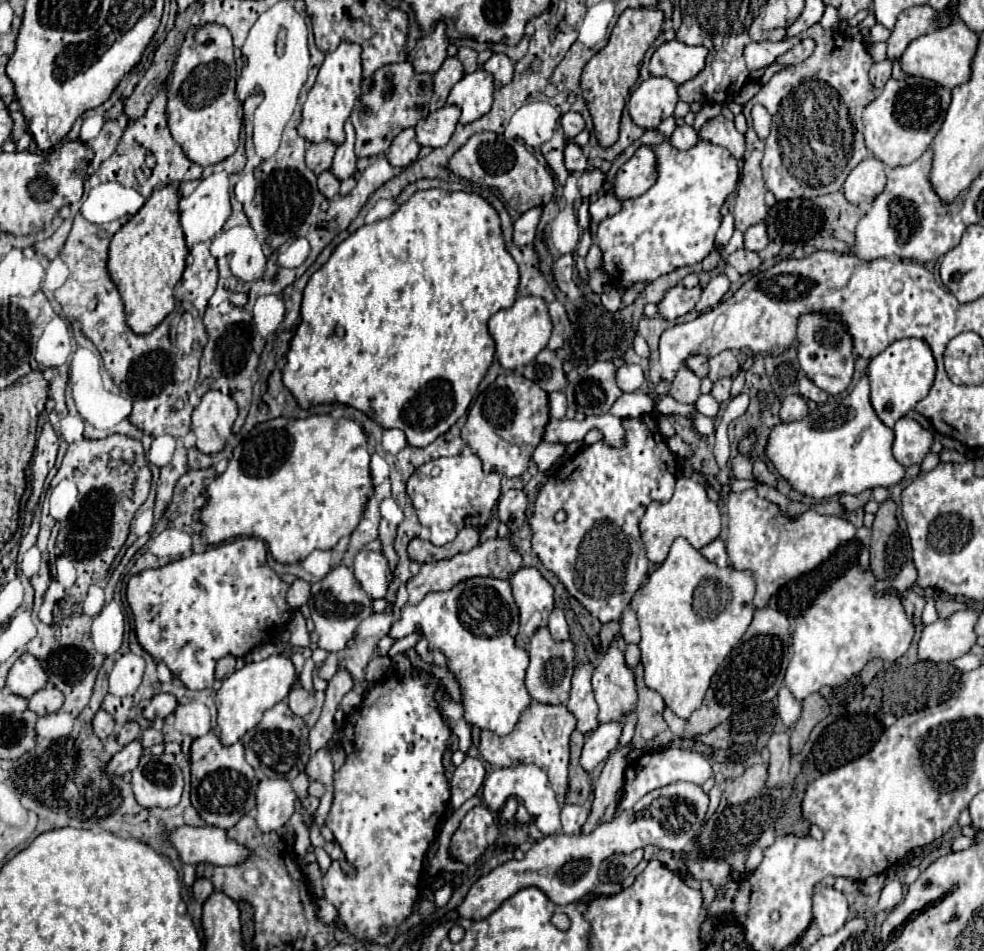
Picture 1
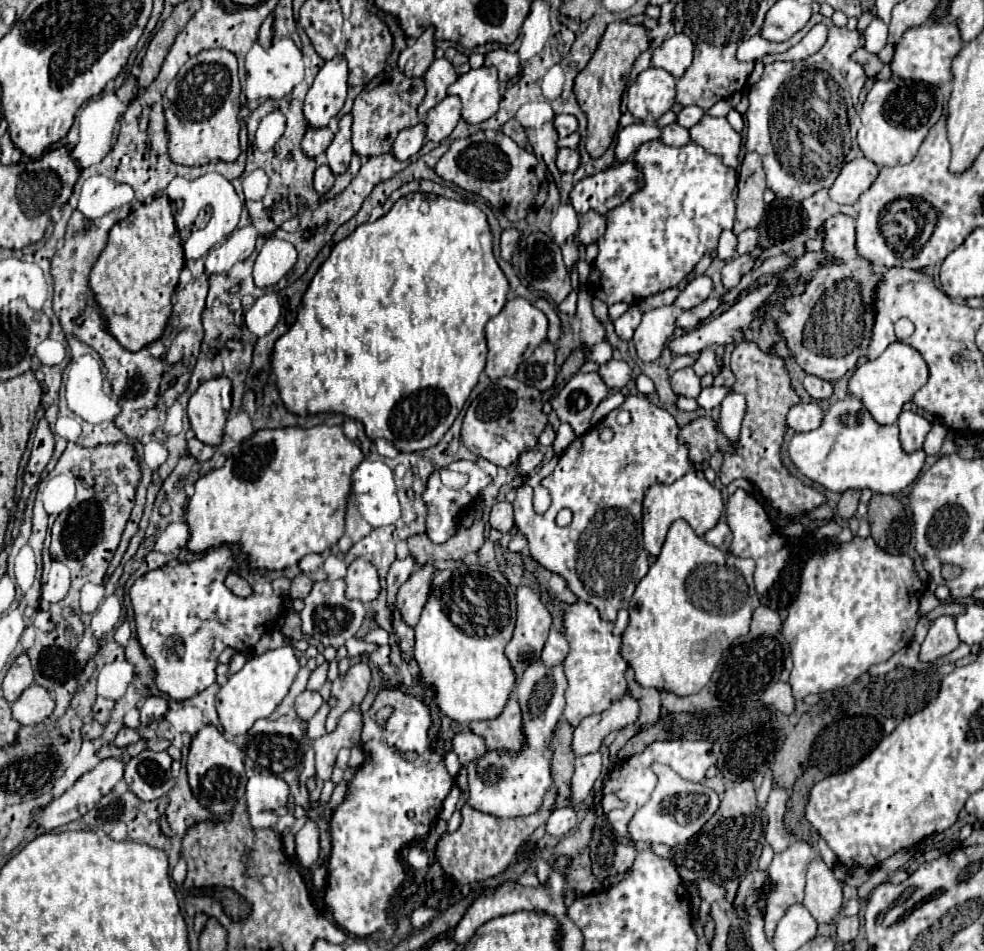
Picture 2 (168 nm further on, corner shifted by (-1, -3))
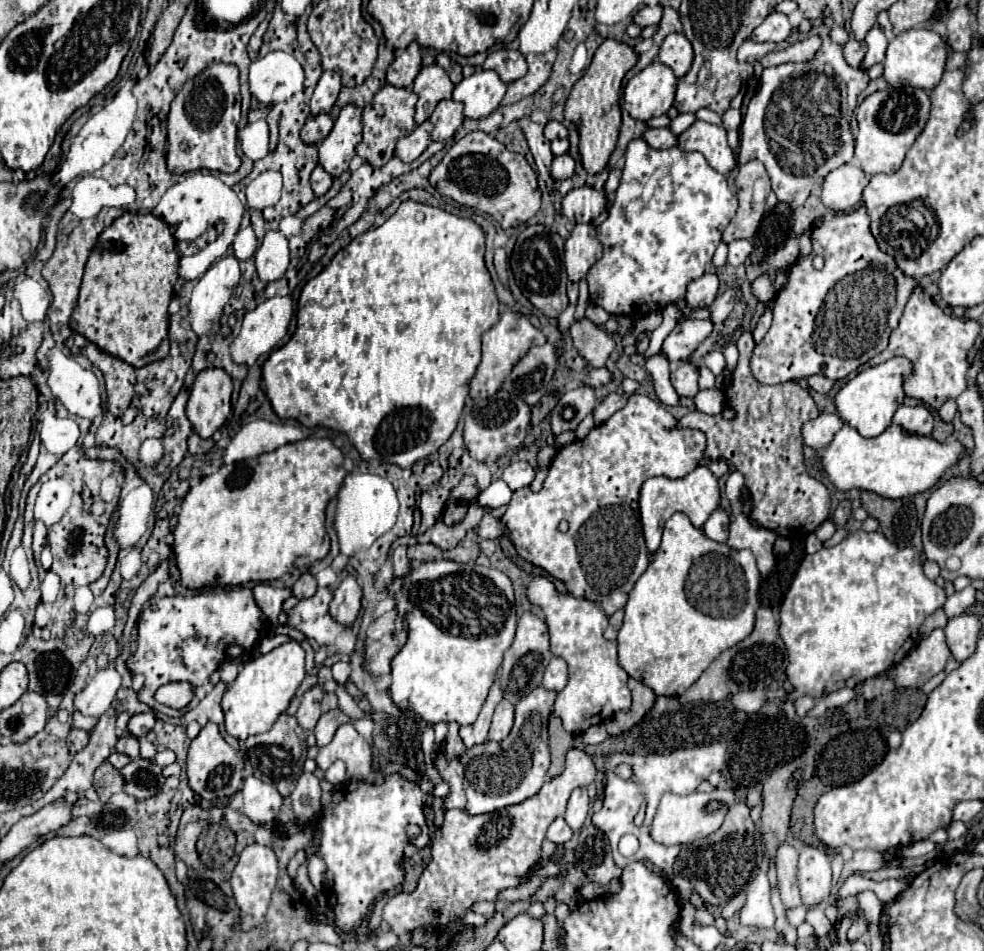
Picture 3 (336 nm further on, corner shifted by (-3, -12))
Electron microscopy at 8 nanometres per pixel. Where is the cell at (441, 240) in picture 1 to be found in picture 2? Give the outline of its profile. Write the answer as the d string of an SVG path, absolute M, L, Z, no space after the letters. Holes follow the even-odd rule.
M425 192L407 194L399 198L383 218L361 224L351 236L335 244L331 250L331 256L321 264L321 268L309 282L309 288L303 294L301 306L297 308L295 324L289 328L287 334L283 334L275 342L273 354L271 354L271 370L277 376L275 384L277 384L281 402L289 412L297 416L335 412L335 414L345 414L349 418L355 418L363 424L369 440L385 438L399 452L417 452L417 450L431 448L451 428L453 420L465 406L473 386L477 384L479 374L483 372L485 358L487 358L487 344L485 344L483 328L487 320L497 316L499 310L505 306L507 292L509 292L509 282L505 274L499 270L499 264L495 262L493 240L491 240L487 218L475 204L457 202L457 200L449 200L449 198L441 198L441 196L425 194Z

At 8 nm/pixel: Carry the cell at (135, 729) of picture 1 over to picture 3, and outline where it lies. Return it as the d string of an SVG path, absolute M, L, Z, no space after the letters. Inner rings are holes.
M123 735L123 737L119 739L117 751L129 755L131 759L139 759L139 743L137 743L137 739L131 737L131 735Z

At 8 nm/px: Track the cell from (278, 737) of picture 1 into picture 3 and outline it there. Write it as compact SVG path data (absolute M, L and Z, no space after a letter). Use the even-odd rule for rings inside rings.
M283 713L271 731L267 733L259 733L259 735L251 735L245 741L247 747L247 761L253 767L253 775L263 779L263 781L271 781L277 785L279 793L283 797L289 797L297 785L297 777L303 773L303 763L305 763L305 753L299 741L299 735L295 733L295 725L297 719L289 713Z

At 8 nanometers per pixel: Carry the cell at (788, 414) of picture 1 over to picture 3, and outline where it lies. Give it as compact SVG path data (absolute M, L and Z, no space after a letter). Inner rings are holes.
M821 413L817 419L811 419L803 425L803 441L813 449L823 449L829 445L833 435L843 427L843 421L837 415Z

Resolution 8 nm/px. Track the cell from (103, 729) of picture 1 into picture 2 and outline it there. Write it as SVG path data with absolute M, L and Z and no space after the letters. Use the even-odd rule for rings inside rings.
M85 720L83 728L81 728L81 736L83 736L83 740L95 740L95 738L101 738L103 730L105 728L97 720Z

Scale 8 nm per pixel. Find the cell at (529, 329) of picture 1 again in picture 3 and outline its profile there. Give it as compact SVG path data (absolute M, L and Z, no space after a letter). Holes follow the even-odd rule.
M505 311L501 315L499 323L493 325L483 335L483 359L481 359L481 365L479 365L479 369L475 373L475 379L471 381L471 391L469 391L471 399L493 397L501 389L501 383L507 379L507 375L513 369L513 365L529 351L529 347L537 345L537 341L543 341L541 331L535 329L531 325L531 321L523 313Z

